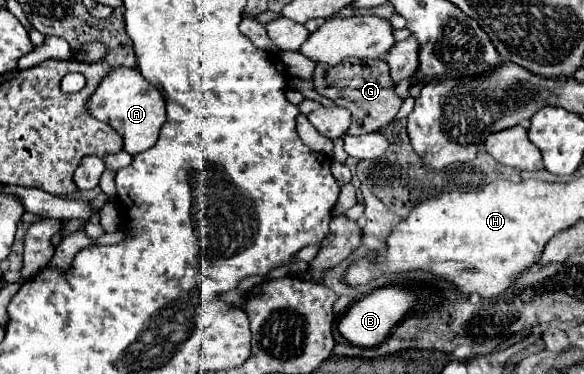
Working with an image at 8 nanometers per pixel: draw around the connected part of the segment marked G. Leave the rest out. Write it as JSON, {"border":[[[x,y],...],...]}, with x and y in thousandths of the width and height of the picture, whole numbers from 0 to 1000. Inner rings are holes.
{"border":[[[598,158],[584,174],[550,174],[539,168],[536,233],[546,254],[567,265],[574,281],[584,281],[601,297],[601,334],[594,361],[622,361],[652,350],[680,307],[690,265],[676,249],[676,222],[666,201],[666,174],[652,158]]]}

